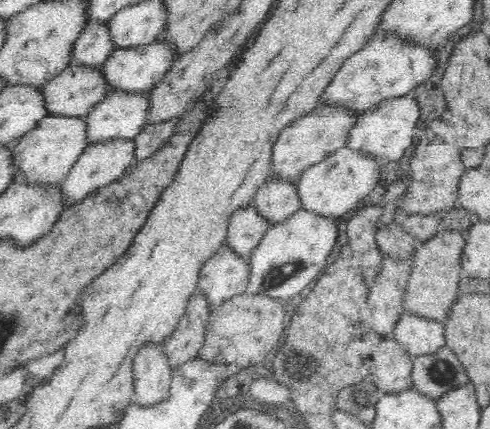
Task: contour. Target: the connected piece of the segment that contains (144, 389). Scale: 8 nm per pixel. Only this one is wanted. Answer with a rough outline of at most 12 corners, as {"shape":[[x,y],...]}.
{"shape":[[150,346],[134,360],[134,402],[169,398],[173,370]]}

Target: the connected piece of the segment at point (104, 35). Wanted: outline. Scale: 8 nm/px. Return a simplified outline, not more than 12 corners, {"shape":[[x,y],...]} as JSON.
{"shape":[[102,22],[71,44],[71,65],[99,68],[115,46]]}

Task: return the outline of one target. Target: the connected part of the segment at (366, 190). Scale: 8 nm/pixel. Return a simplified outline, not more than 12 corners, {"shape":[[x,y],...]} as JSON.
{"shape":[[344,146],[294,182],[301,208],[342,218],[375,190],[381,164]]}

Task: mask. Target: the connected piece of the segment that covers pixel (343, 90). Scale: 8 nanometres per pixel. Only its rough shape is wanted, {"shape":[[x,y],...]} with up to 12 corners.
{"shape":[[372,42],[348,58],[318,106],[361,114],[412,94],[436,52]]}

